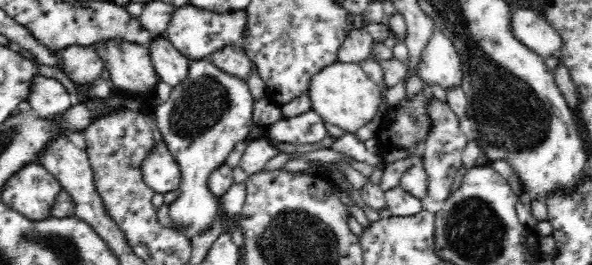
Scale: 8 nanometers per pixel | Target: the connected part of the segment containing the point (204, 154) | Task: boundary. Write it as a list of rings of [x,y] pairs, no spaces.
[[[201,60],[191,62],[186,79],[172,88],[166,102],[153,106],[162,142],[166,144],[180,168],[177,198],[168,204],[168,218],[171,219],[172,226],[170,229],[184,236],[188,242],[192,243],[199,236],[213,232],[219,218],[224,220],[220,198],[211,191],[209,180],[219,166],[226,164],[227,156],[235,150],[235,146],[249,138],[249,132],[254,124],[252,121],[254,102],[247,82],[225,74],[209,60]]]

